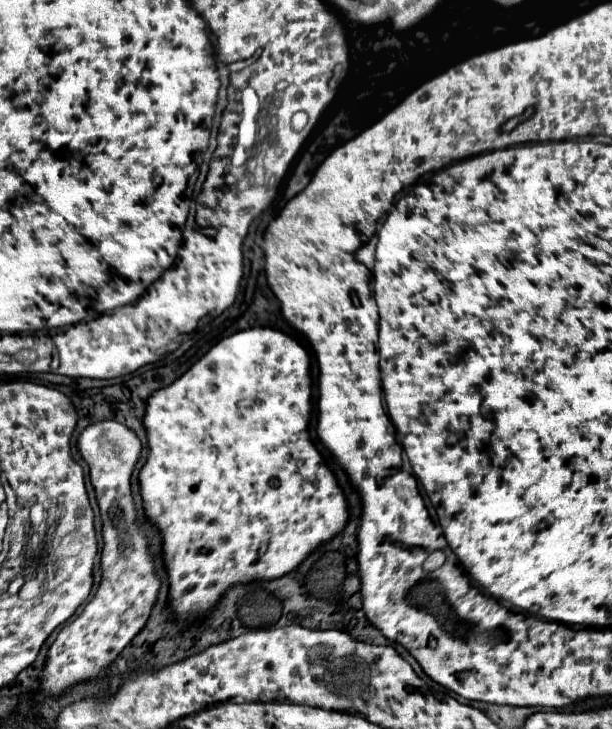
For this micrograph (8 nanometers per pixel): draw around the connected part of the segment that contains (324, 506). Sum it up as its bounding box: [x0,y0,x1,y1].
[139,329,347,619]

